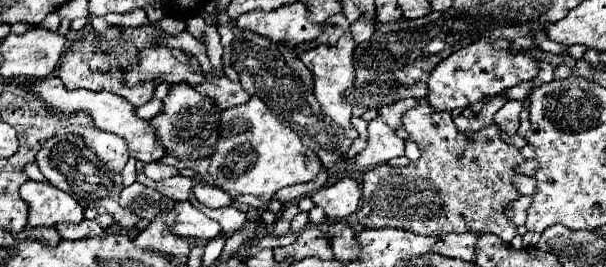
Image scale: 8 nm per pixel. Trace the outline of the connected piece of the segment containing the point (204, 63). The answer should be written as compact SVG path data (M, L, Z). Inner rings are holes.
M187 31L167 39L164 38L164 40L160 41L160 45L169 48L182 49L185 52L191 53L200 62L202 71L205 73L211 72L213 69L213 66L208 59L204 44L198 42L198 40Z

